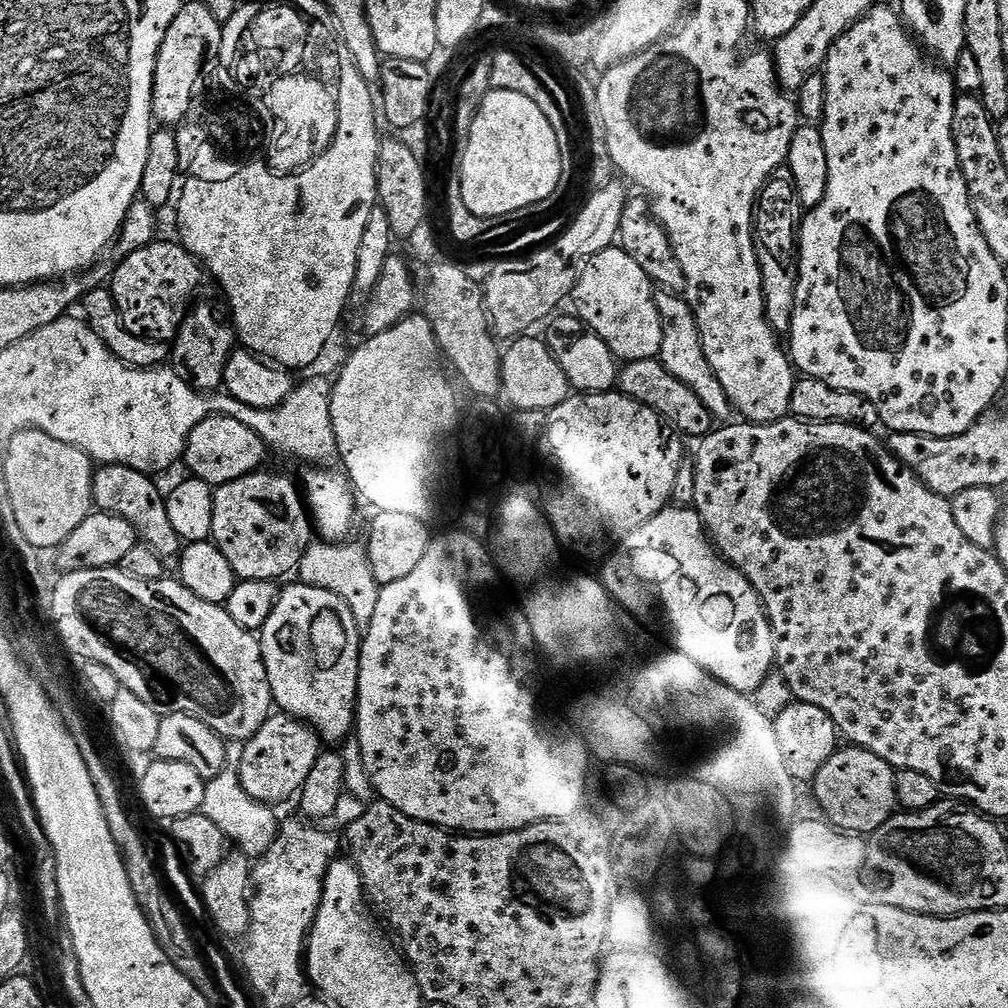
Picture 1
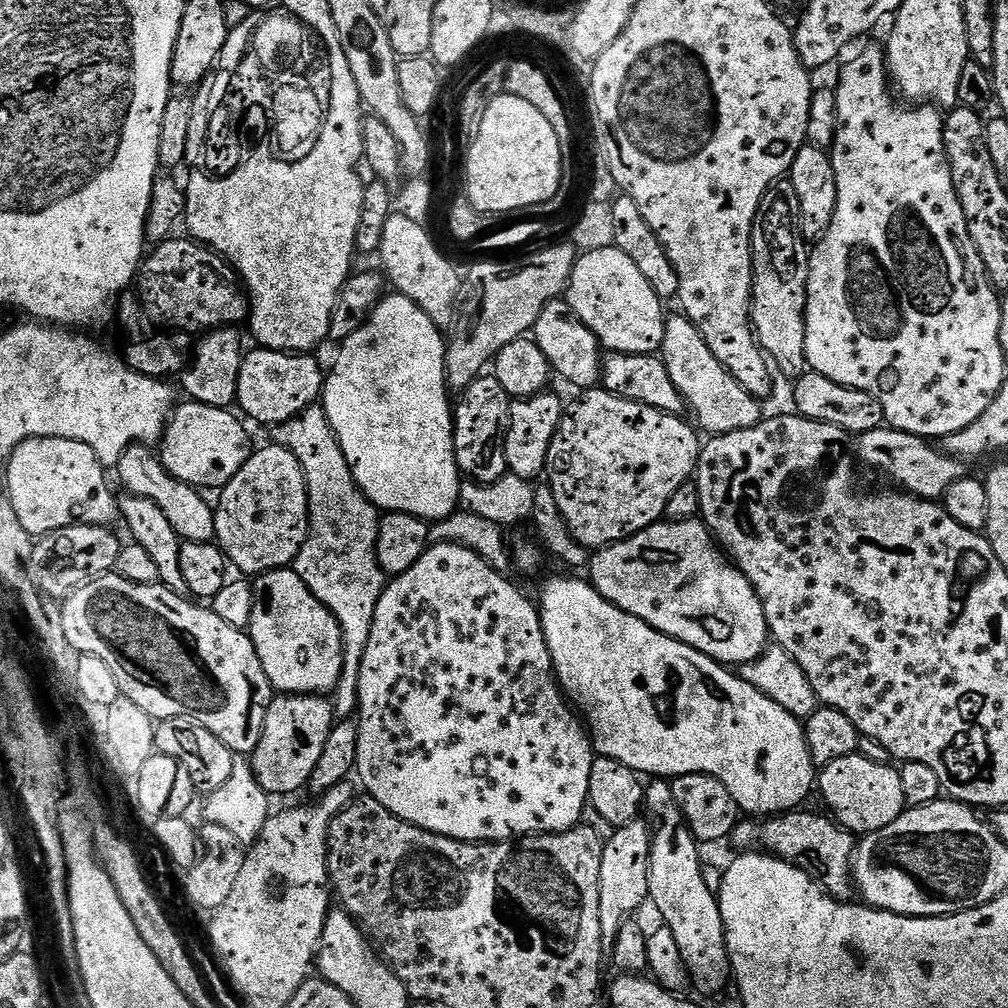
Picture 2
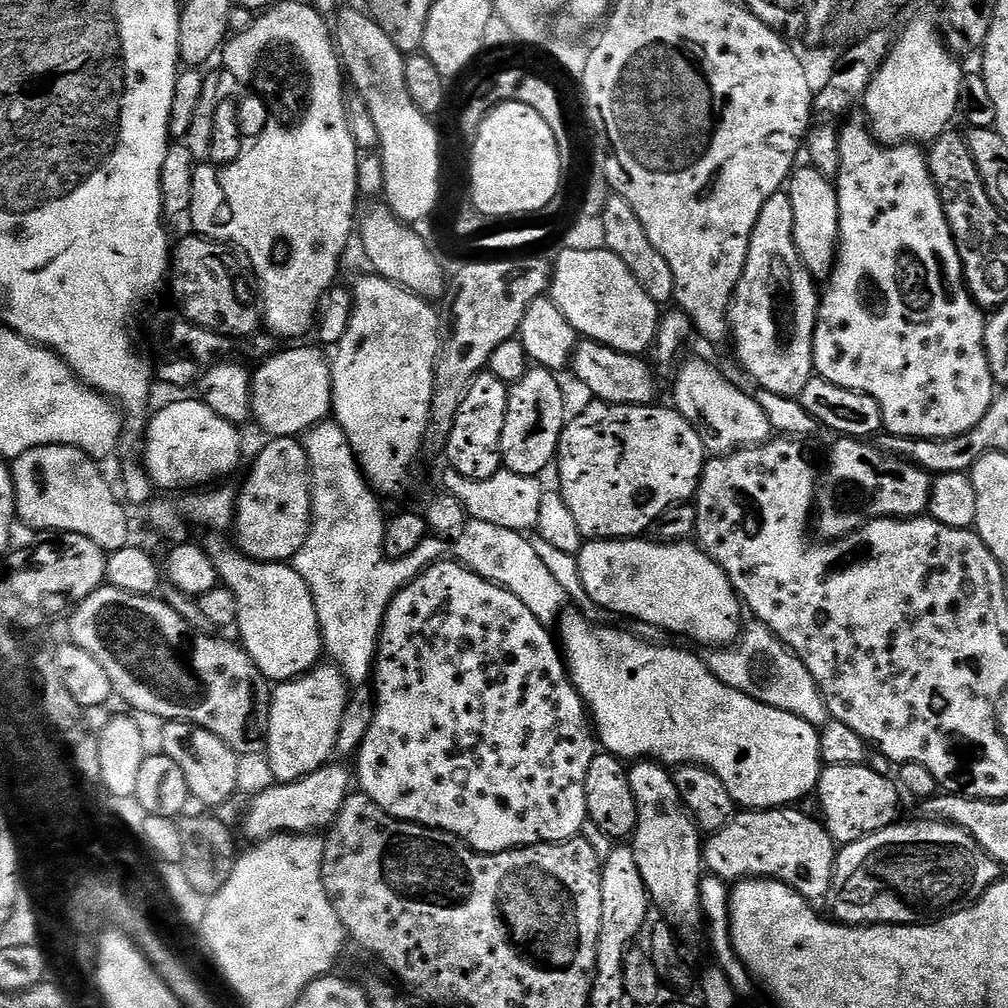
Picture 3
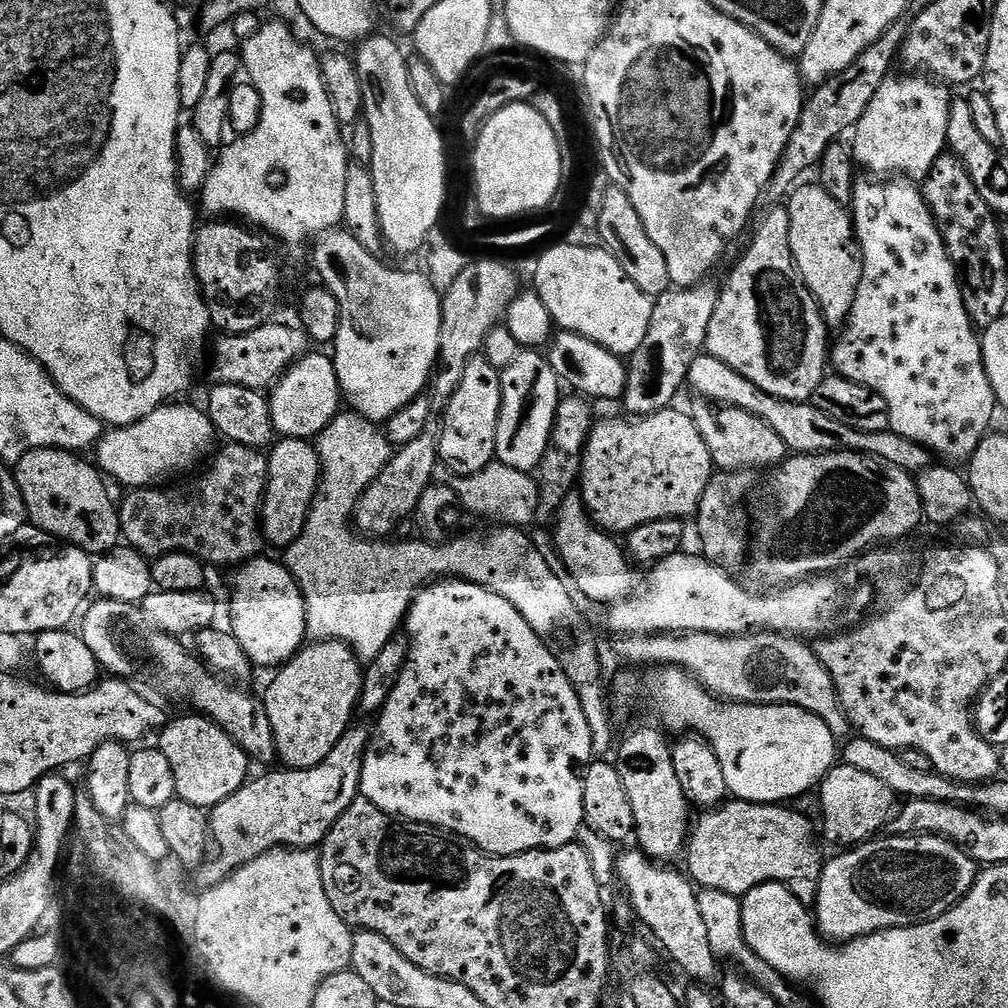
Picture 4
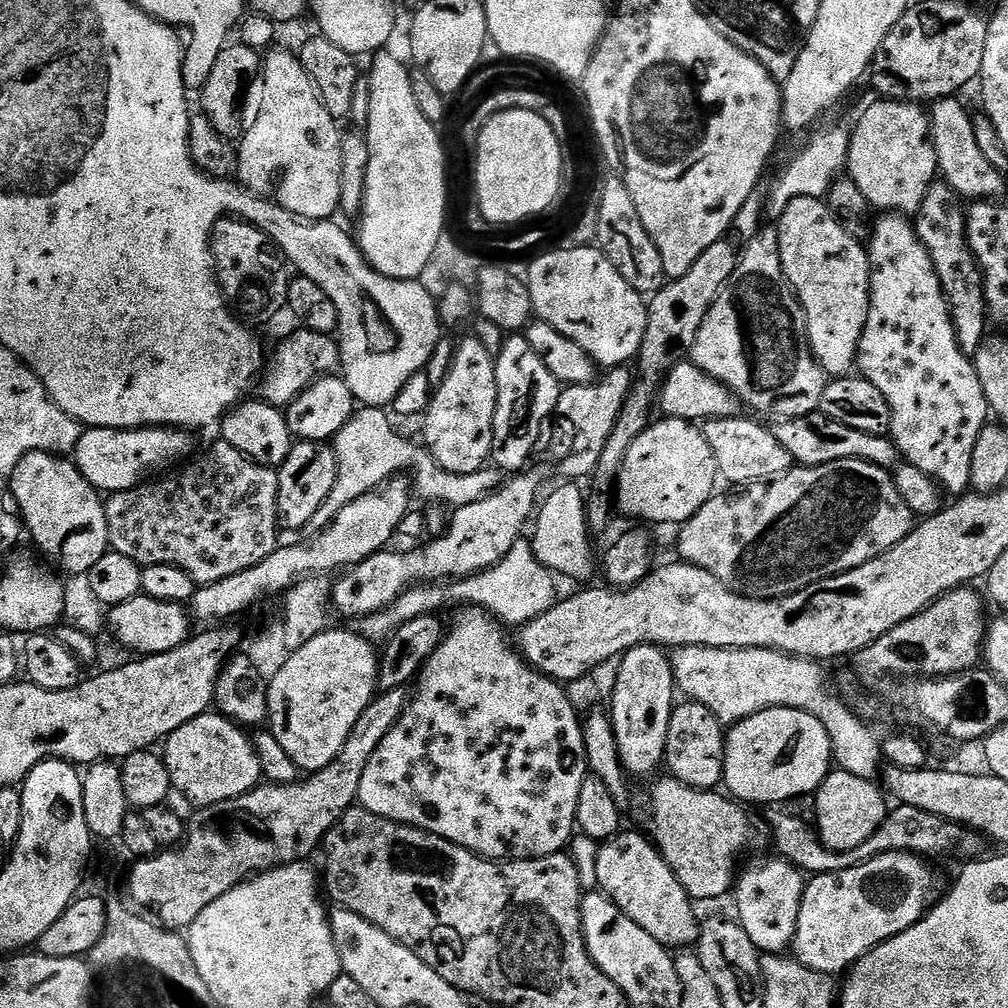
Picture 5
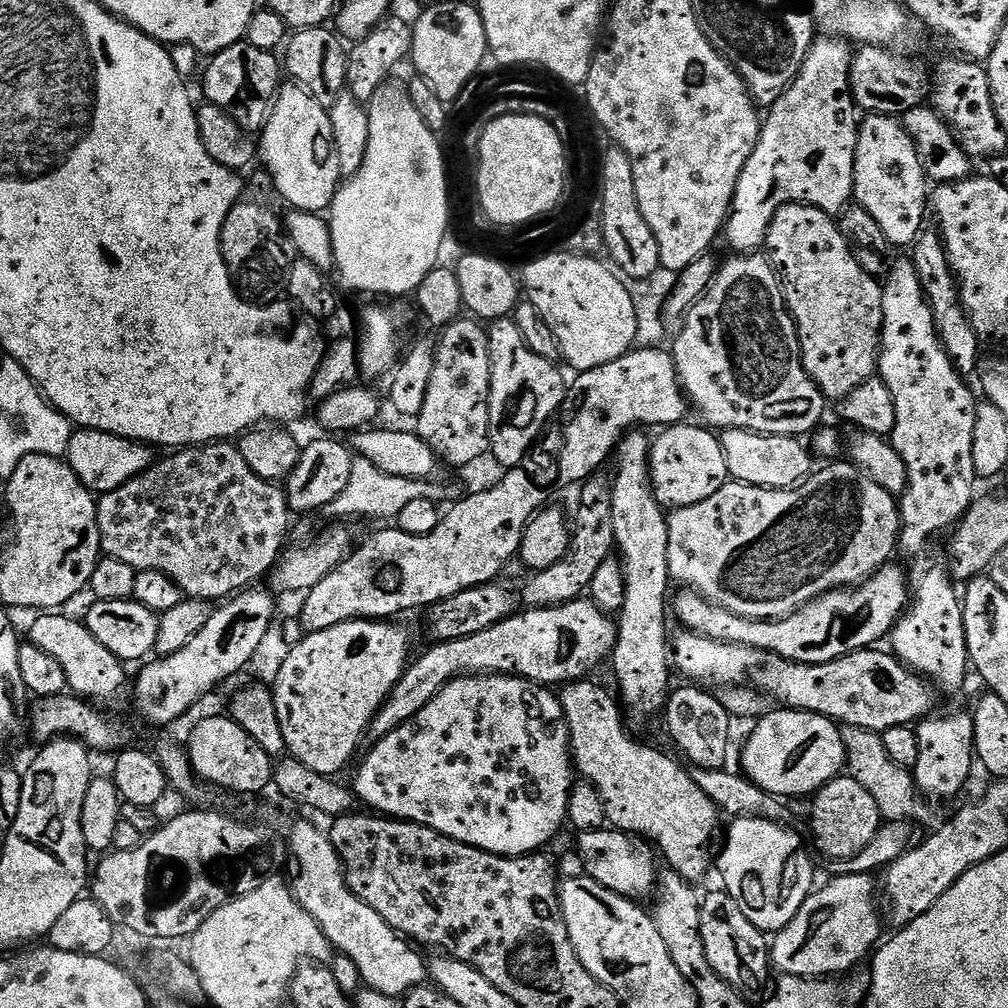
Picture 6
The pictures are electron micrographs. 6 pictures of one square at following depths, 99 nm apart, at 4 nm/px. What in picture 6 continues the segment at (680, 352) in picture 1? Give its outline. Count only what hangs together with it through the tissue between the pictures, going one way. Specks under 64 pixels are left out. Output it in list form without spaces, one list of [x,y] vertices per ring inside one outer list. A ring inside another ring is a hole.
[[[725,428],[719,437],[722,454],[726,454],[728,475],[741,484],[759,488],[795,488],[803,484],[814,471],[814,456],[809,445],[795,436],[767,436],[761,432]]]

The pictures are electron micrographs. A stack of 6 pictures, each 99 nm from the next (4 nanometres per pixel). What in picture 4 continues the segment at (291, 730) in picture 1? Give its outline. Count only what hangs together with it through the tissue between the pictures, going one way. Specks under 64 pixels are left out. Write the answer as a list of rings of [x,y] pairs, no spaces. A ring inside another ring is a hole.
[[[321,640],[301,648],[276,674],[262,703],[274,730],[277,757],[289,768],[318,766],[353,723],[364,677],[361,661],[342,642]]]

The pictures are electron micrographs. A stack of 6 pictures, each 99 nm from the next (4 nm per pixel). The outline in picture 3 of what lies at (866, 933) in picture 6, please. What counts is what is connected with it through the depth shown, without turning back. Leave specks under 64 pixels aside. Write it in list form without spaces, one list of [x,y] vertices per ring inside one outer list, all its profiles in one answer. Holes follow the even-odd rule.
[[[919,819],[912,820],[909,824],[903,824],[903,822],[891,824],[889,828],[883,828],[882,831],[870,834],[858,842],[843,845],[837,851],[836,869],[832,879],[830,909],[832,908],[833,912],[831,912],[831,915],[839,923],[853,926],[863,926],[865,924],[927,924],[941,914],[951,914],[961,908],[967,908],[969,904],[975,904],[976,901],[982,898],[982,894],[986,894],[986,890],[990,890],[992,884],[1001,879],[1002,865],[992,858],[990,854],[986,854],[986,850],[982,850],[982,846],[978,846],[978,842],[970,834],[966,834],[966,830],[962,830],[953,824],[945,824],[943,820]]]

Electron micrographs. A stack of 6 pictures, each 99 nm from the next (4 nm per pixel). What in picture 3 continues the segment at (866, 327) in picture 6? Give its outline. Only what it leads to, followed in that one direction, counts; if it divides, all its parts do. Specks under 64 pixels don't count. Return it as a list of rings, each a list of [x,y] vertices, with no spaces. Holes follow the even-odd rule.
[[[800,166],[793,171],[786,191],[790,206],[794,206],[794,242],[798,246],[798,254],[817,281],[827,281],[837,264],[840,243],[840,211],[836,185],[818,169]]]

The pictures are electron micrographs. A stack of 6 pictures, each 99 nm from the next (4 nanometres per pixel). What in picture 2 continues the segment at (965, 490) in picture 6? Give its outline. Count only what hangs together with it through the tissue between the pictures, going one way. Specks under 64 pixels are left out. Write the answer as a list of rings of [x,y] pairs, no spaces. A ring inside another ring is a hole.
[[[883,47],[862,49],[861,52],[841,70],[840,81],[835,81],[834,87],[836,89],[836,97],[838,98],[838,130],[834,134],[834,142],[830,149],[830,155],[832,157],[832,165],[834,166],[834,178],[838,182],[838,206],[834,206],[834,218],[830,222],[828,229],[824,232],[824,235],[821,236],[819,240],[815,241],[808,258],[808,297],[806,298],[807,367],[811,369],[811,371],[822,374],[826,378],[830,378],[830,382],[838,382],[838,386],[846,386],[847,388],[862,390],[866,394],[870,394],[882,406],[887,427],[896,428],[899,432],[914,434],[915,436],[922,436],[925,438],[939,438],[941,436],[949,436],[950,434],[958,434],[958,430],[966,430],[966,426],[970,426],[970,422],[978,422],[978,418],[982,418],[986,406],[990,406],[990,402],[996,397],[1000,387],[1006,383],[1006,376],[1004,376],[1006,361],[1003,358],[1002,344],[999,342],[999,326],[1002,324],[1002,310],[1000,308],[1002,296],[1001,293],[993,287],[986,274],[984,263],[978,254],[978,250],[974,246],[974,242],[970,238],[970,230],[966,226],[966,216],[962,214],[962,204],[958,202],[958,194],[954,190],[954,180],[950,174],[950,162],[948,161],[946,150],[944,149],[944,116],[942,115],[941,109],[935,106],[905,106],[903,103],[900,103],[900,105],[892,101],[893,93],[890,91],[888,61]]]

